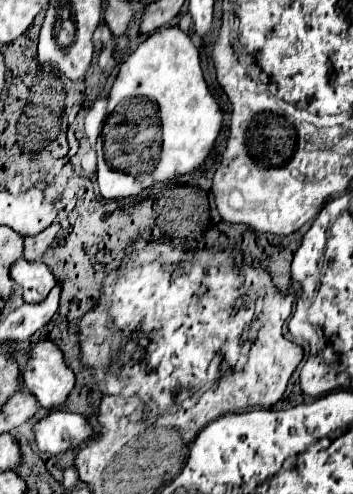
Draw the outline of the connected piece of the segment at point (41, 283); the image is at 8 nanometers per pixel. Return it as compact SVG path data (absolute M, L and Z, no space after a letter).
M23 258L11 266L11 278L23 286L25 302L45 300L45 294L59 282L45 262L27 262Z

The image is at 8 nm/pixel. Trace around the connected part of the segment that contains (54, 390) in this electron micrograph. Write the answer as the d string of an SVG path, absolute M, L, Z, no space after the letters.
M51 340L39 342L29 354L23 382L45 410L57 410L75 388L75 374L65 364L63 352Z

